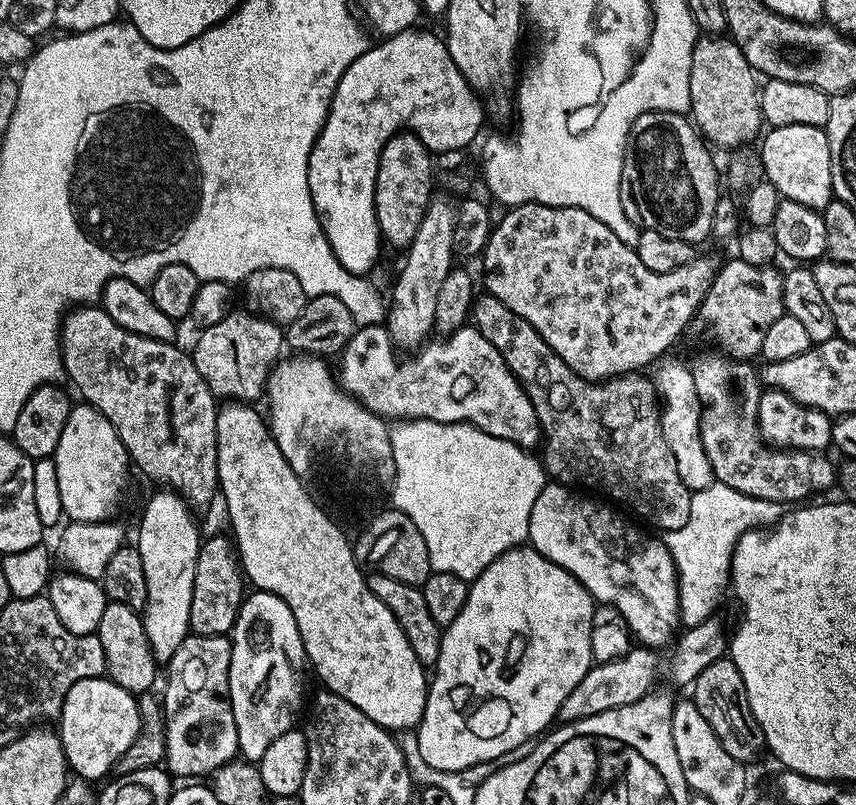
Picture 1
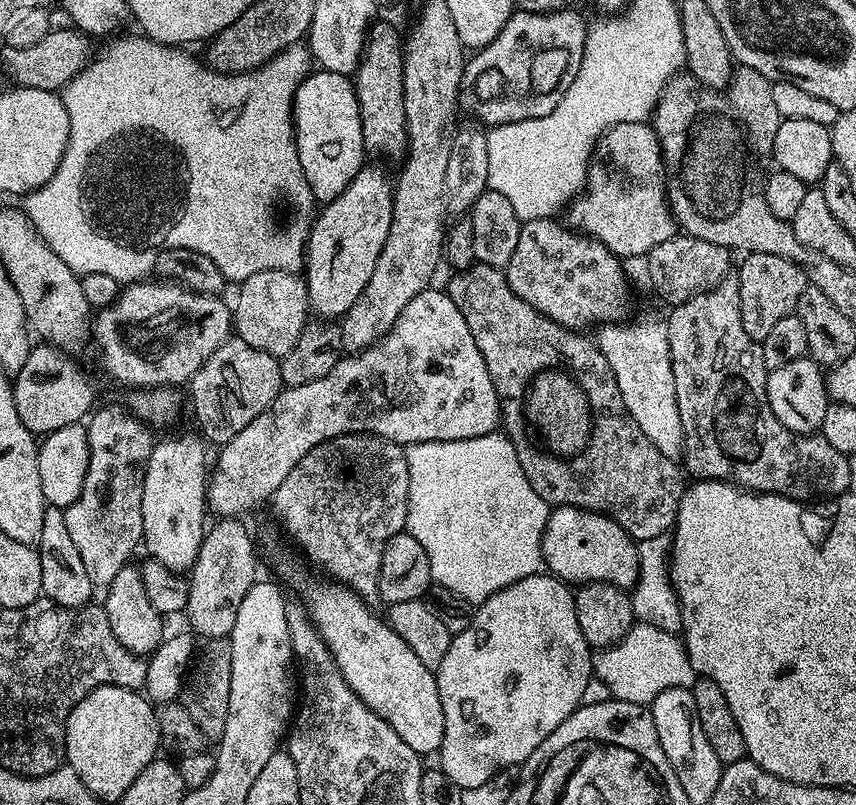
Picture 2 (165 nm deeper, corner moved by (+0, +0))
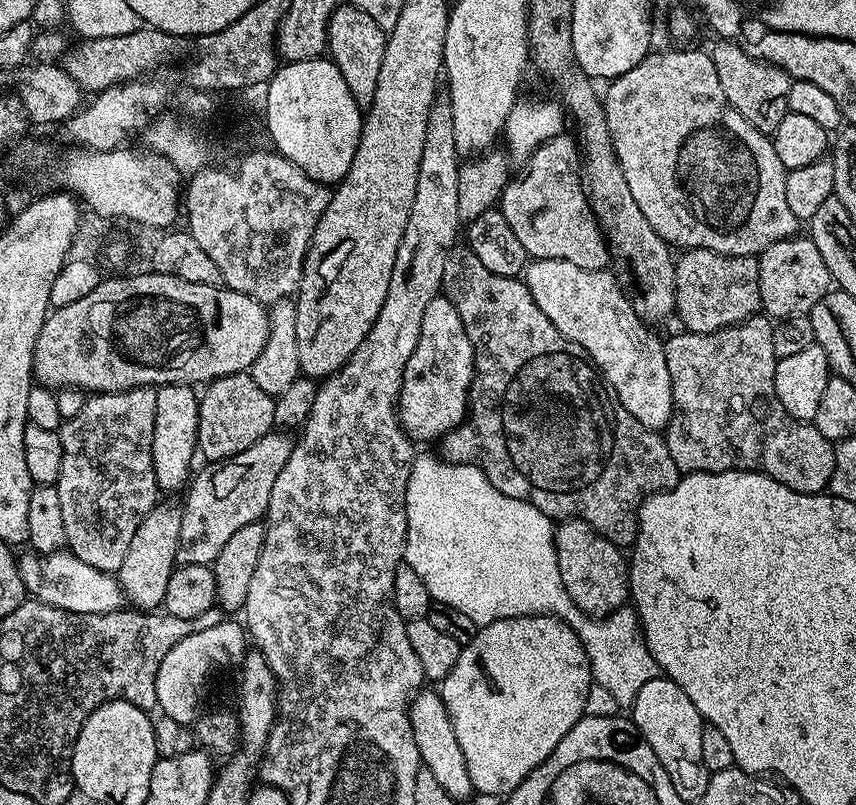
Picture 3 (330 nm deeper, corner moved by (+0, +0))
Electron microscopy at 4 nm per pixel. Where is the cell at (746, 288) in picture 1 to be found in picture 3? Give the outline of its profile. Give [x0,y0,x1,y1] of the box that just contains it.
[758,234,834,317]

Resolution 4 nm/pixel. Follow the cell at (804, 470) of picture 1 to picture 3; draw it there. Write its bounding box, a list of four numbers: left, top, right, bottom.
[664,314,836,494]

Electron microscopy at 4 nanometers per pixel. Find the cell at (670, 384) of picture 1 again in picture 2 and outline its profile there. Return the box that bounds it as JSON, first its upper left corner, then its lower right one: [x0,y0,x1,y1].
[594,316,684,461]

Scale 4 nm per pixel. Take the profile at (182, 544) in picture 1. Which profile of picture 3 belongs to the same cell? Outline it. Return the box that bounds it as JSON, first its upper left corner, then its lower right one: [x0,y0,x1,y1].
[154,384,200,493]

